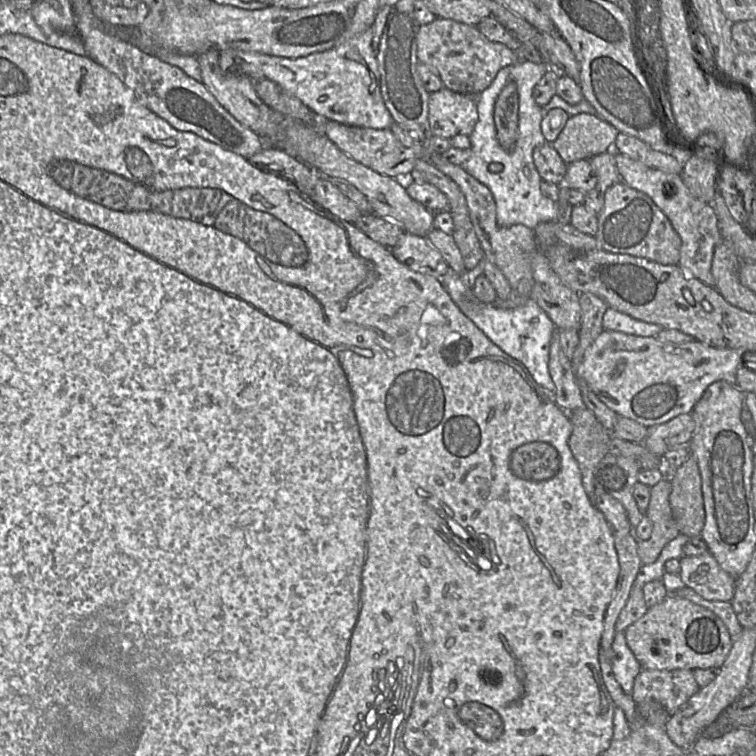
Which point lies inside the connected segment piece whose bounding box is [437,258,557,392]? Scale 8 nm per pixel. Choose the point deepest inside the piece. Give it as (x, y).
(524, 332)

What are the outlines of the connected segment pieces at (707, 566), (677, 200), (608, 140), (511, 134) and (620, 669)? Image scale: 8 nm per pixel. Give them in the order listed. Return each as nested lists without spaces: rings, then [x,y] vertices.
[[[709,551],[697,556],[682,556],[680,558],[680,570],[678,574],[685,587],[694,590],[706,600],[730,602],[733,598],[736,579],[719,566]]]
[[[616,152],[615,162],[621,181],[631,188],[649,196],[671,222],[681,238],[679,265],[691,276],[714,287],[712,275],[712,259],[714,248],[722,239],[718,219],[711,203],[703,202],[691,195],[684,184],[681,174],[666,173],[651,168],[630,157]]]
[[[598,115],[570,116],[552,146],[566,164],[613,150],[619,131]]]
[[[510,80],[498,95],[494,106],[494,123],[500,146],[513,150],[518,139],[518,106],[517,85]]]
[[[615,632],[612,643],[612,670],[625,693],[631,694],[634,680],[643,667],[626,642],[624,632]]]

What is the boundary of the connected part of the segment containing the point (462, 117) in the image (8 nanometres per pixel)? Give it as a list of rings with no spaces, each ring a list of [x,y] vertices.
[[[446,87],[430,93],[428,118],[432,134],[447,139],[456,135],[469,136],[478,121],[475,96]]]

